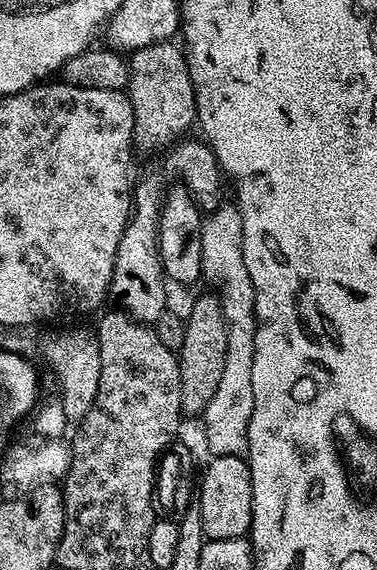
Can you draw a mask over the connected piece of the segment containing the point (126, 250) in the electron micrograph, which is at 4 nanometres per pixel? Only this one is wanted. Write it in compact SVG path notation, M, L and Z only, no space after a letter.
M153 180L136 181L131 192L131 215L125 223L123 238L119 238L119 250L115 250L115 270L111 274L109 296L117 299L116 307L124 310L134 320L150 326L156 325L159 314L167 311L165 284L167 277L161 268L157 249L157 227L161 214L163 188Z

